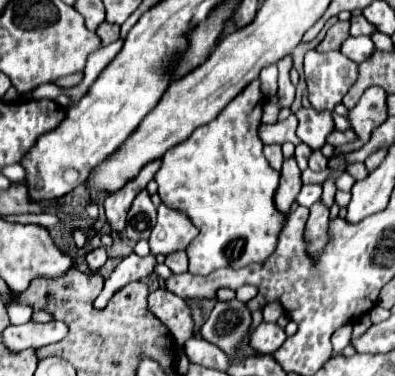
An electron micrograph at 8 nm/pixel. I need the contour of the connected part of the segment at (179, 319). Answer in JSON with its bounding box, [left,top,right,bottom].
[148,287,194,345]

